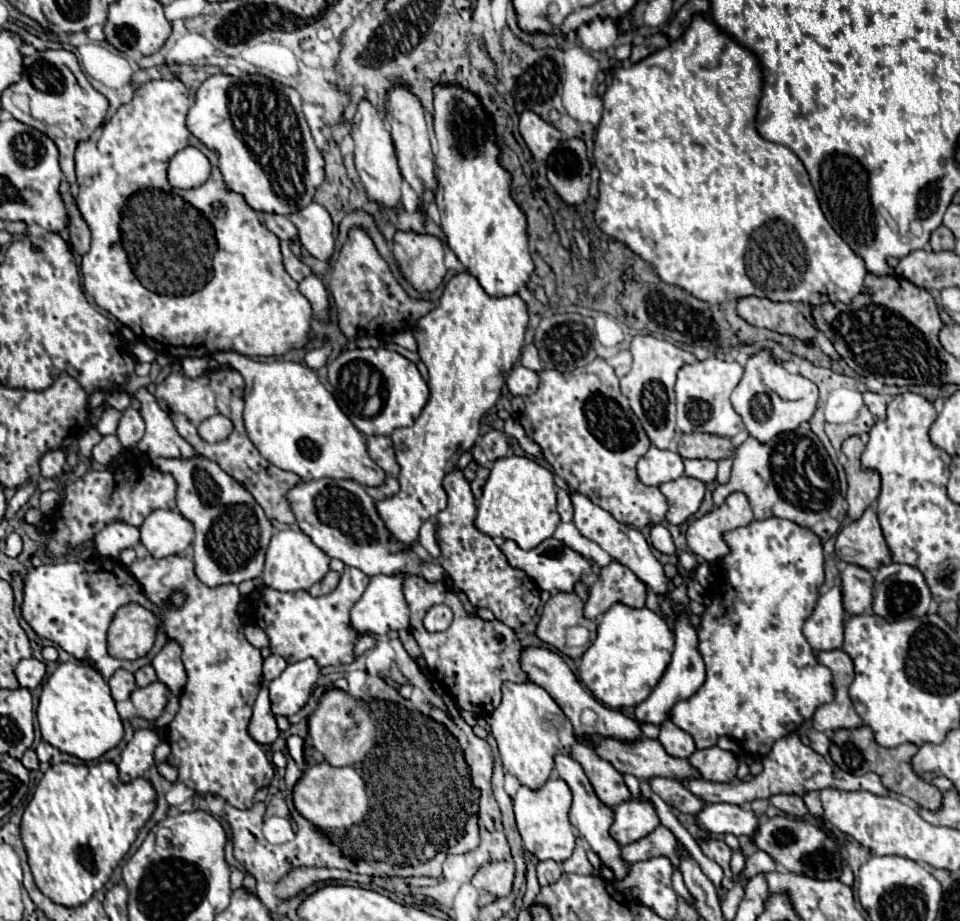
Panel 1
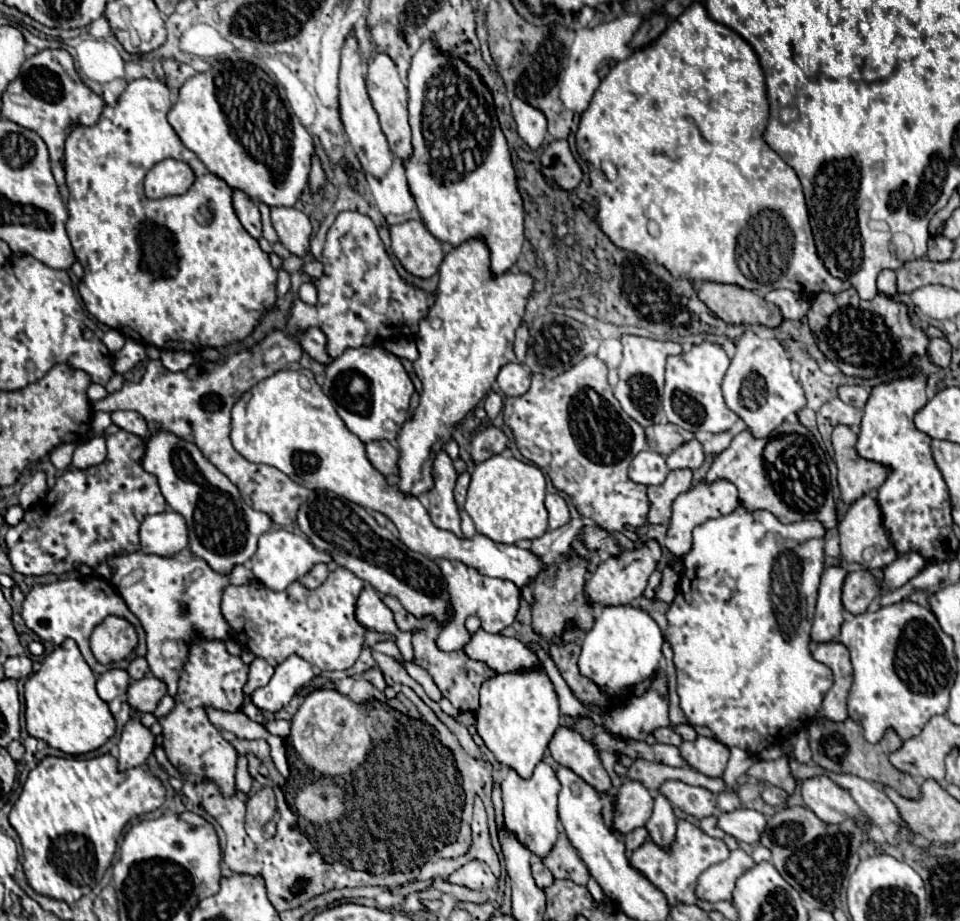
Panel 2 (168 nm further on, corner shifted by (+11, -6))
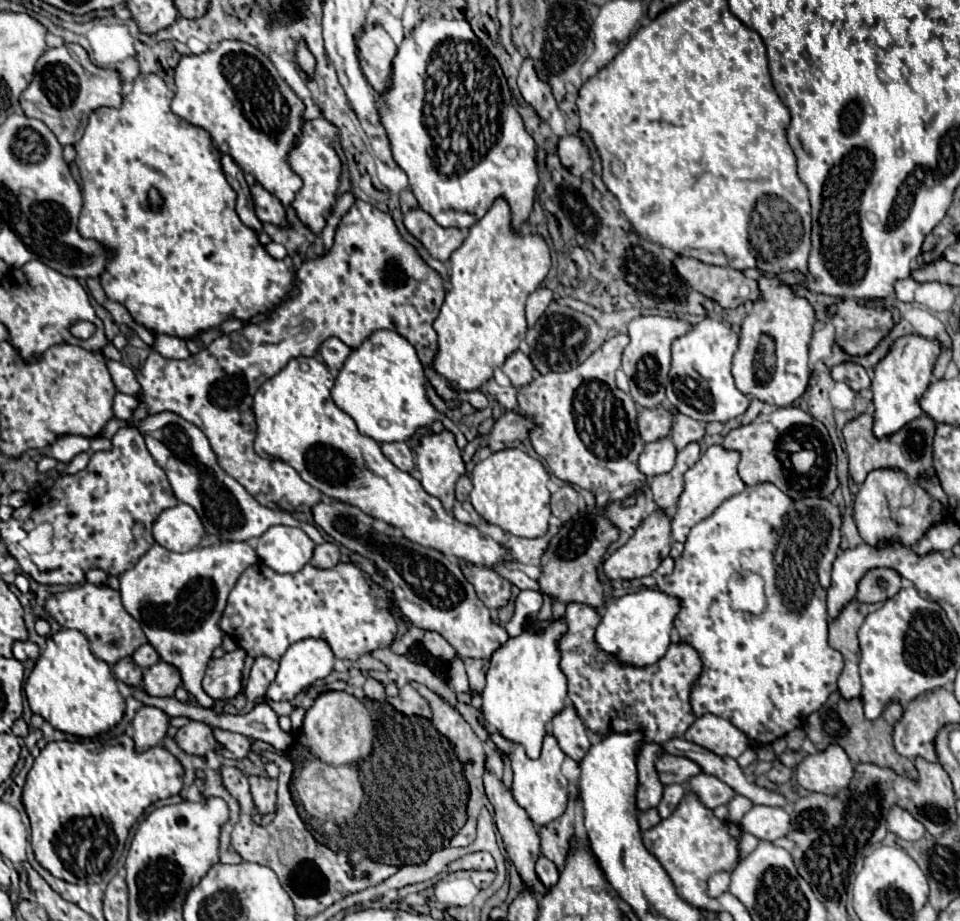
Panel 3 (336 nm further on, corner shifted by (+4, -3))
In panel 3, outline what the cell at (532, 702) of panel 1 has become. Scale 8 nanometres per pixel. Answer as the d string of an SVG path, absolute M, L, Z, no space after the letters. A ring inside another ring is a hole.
M558 618L550 620L548 624L542 624L538 620L536 624L540 626L538 630L526 624L520 636L508 638L502 648L494 650L490 658L490 670L486 674L486 686L482 692L482 712L486 722L504 738L522 744L530 758L540 756L546 724L566 706L568 700L566 676L558 666L558 642L568 630L566 620Z

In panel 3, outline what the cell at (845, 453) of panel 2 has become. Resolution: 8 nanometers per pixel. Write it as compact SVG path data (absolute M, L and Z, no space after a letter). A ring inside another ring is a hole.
M864 412L856 420L848 422L842 430L846 440L846 454L850 460L850 476L856 484L862 484L870 470L876 468L900 468L904 470L910 480L930 480L934 476L934 464L932 464L932 442L934 442L934 430L936 424L930 420L930 416L920 416L918 420L912 420L902 428L902 432L896 432L894 436L886 436L886 440L878 440L872 432L874 418L872 414Z

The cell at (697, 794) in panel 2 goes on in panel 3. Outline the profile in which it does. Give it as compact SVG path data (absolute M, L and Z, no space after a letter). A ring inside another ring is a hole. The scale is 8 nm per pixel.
M704 772L694 776L688 784L690 784L690 790L708 808L716 808L720 804L728 804L736 796L736 792L728 784L722 784L722 780L718 780L716 776L704 774Z

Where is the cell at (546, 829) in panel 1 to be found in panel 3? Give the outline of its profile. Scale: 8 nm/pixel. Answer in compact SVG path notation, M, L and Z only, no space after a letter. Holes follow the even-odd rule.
M546 734L546 740L542 744L542 752L540 752L538 760L530 760L526 756L522 744L514 746L514 752L512 752L512 770L514 770L512 796L528 812L530 820L536 826L546 826L550 820L556 820L566 810L568 780L562 774L564 758L566 758L566 754L560 750L560 746L552 734Z

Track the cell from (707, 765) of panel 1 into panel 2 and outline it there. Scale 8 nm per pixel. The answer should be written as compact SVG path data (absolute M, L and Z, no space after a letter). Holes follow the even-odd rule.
M697 737L693 743L683 741L679 753L691 769L707 777L721 777L729 761L729 749L723 743L707 737Z

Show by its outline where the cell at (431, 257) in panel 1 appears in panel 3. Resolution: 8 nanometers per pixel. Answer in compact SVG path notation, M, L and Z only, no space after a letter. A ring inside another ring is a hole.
M412 208L406 216L404 216L404 224L410 230L410 234L414 238L418 238L426 250L446 262L450 258L450 254L464 242L466 232L460 228L442 228L434 222L434 218L424 212L422 208Z

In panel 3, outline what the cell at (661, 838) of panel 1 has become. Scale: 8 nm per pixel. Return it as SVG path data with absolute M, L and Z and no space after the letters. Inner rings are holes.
M650 808L650 810L642 810L638 814L638 824L640 824L640 830L648 830L652 826L656 826L660 822L660 816L658 816L658 810L656 808Z

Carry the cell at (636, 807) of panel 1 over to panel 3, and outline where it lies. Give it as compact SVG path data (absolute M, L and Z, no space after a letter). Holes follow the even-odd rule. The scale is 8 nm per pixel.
M644 744L642 752L638 756L638 794L636 794L636 806L638 810L648 810L658 806L662 798L662 782L658 780L658 772L654 768L654 762L662 756L662 748L658 744Z

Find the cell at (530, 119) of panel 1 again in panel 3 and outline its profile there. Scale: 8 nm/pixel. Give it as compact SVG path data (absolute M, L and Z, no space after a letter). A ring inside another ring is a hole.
M526 56L522 60L520 74L518 74L518 88L524 96L524 100L538 112L540 118L546 120L550 116L550 112L556 108L556 100L554 100L554 94L550 92L550 84L546 84L544 80L538 78L530 56Z

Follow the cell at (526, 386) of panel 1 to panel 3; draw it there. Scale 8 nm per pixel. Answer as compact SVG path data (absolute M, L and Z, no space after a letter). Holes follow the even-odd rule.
M516 350L514 354L510 354L506 358L506 362L502 364L504 374L510 378L514 388L522 388L526 384L532 382L532 374L534 374L534 366L530 362L530 358L526 354L522 354L520 350Z

